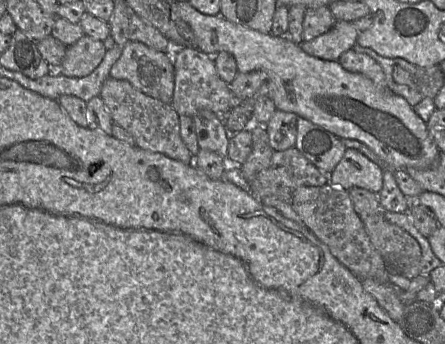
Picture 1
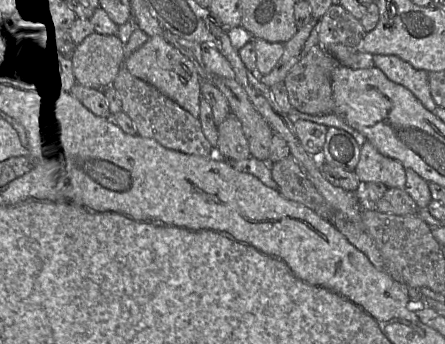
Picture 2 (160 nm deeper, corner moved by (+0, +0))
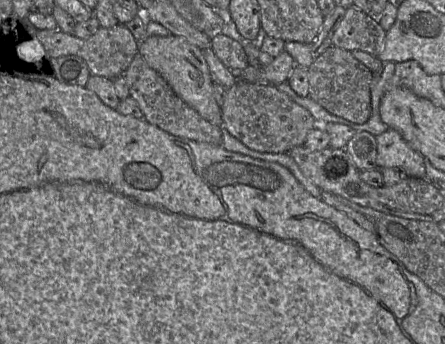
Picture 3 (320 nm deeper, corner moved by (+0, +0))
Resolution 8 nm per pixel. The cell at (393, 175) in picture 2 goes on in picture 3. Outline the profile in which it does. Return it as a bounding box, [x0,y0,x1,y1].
[376,129,426,177]

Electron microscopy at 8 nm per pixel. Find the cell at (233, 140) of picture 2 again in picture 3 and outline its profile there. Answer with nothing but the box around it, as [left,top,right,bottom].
[221,79,318,153]

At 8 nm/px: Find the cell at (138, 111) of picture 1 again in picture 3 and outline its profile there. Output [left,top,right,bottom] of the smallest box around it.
[121,53,222,144]

